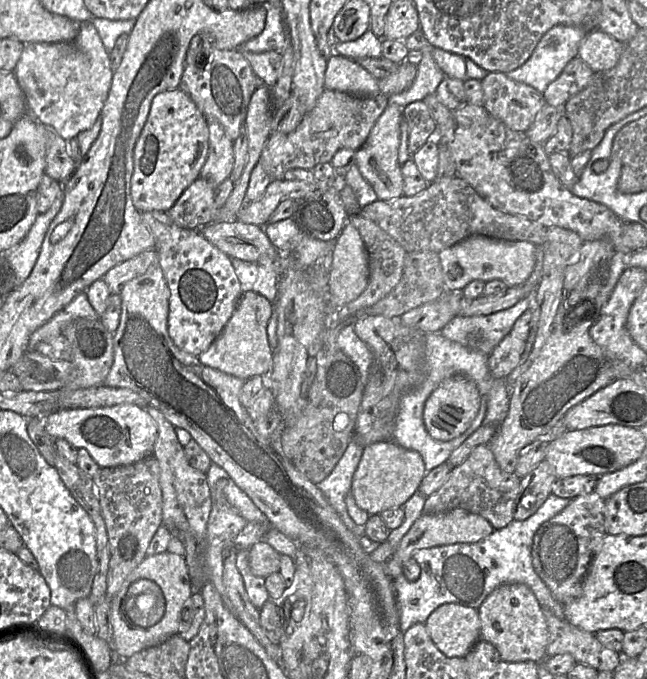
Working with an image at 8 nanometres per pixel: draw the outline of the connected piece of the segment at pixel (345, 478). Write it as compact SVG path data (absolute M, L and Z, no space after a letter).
M353 436L331 473L316 484L346 527L359 538L363 536L363 527L358 526L350 518L345 498L350 492L353 475L363 452L364 446Z

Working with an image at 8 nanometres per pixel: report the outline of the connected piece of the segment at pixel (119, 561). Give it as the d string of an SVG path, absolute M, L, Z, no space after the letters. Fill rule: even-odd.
M151 455L129 465L101 468L93 477L108 533L109 569L106 598L112 599L128 575L146 557L148 546L162 525L163 497L160 465Z

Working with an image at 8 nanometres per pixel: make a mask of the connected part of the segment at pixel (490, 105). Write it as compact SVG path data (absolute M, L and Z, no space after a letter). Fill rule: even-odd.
M489 72L482 80L483 107L508 128L526 132L546 104L542 93L509 78L505 73Z

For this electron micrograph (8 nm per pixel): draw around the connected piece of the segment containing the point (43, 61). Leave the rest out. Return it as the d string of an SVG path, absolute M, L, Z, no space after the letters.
M88 21L82 22L80 24L79 34L72 42L34 42L24 44L23 51L13 73L24 93L27 111L29 112L27 115L33 116L43 126L51 126L62 138L68 141L72 138L77 137L80 132L90 129L96 122L108 97L114 70L111 68L109 52L105 49L103 42L92 22Z

